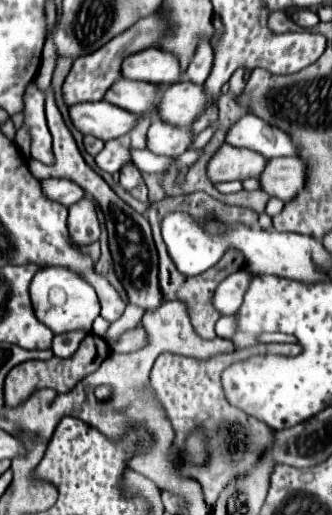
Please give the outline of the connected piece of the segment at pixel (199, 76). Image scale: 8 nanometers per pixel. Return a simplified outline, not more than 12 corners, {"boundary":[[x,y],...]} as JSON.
{"boundary":[[200,39],[186,69],[190,81],[202,85],[214,65],[214,49]]}

